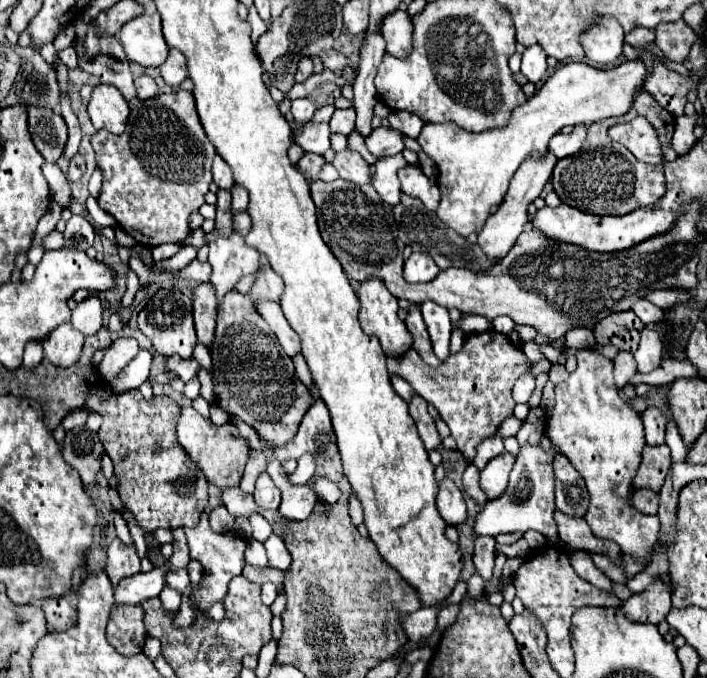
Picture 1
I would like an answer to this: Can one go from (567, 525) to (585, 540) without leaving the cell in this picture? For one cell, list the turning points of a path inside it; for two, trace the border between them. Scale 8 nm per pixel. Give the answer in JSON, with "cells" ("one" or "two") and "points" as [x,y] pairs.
{"cells":"one","points":[[572,538]]}

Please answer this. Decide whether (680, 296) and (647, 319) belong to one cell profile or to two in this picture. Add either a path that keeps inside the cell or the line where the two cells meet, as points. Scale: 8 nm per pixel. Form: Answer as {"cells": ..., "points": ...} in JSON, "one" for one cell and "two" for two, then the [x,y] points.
{"cells":"two","points":[[645,298],[650,303],[653,303],[654,305],[657,305],[658,307],[661,307],[663,310],[666,311]]}

